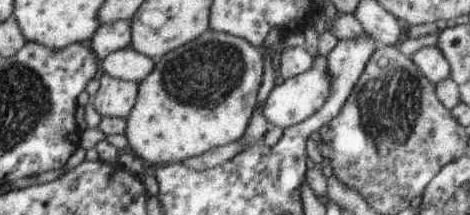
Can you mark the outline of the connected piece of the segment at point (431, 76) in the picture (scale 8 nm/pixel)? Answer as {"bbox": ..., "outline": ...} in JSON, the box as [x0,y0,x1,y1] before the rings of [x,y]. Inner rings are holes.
{"bbox":[411,46,450,84],"outline":[[[425,46],[411,55],[412,63],[430,83],[438,84],[450,78],[450,64],[441,53],[436,46]]]}

